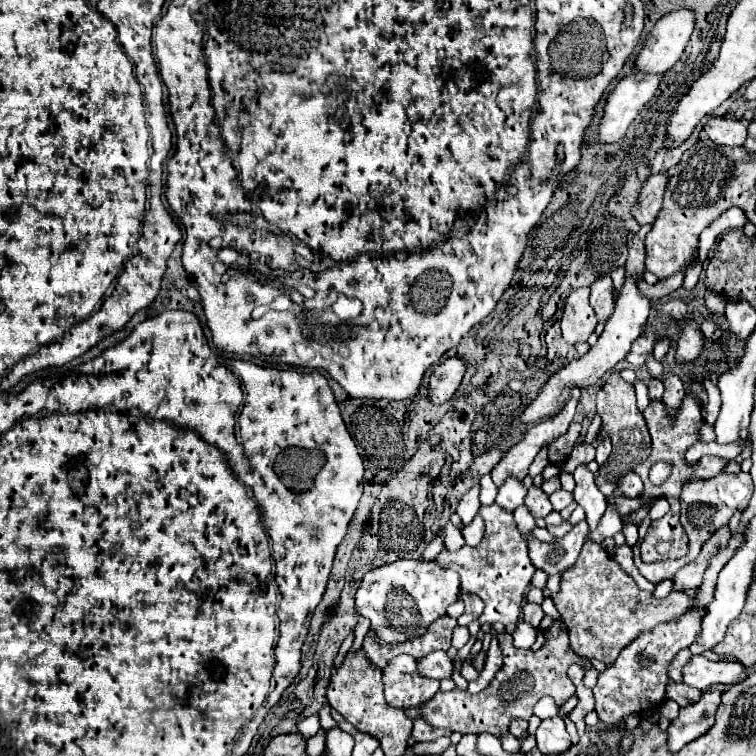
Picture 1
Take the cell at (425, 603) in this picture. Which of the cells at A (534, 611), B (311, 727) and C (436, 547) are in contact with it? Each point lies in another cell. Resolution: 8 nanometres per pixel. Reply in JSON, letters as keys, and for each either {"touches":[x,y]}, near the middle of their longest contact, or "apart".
{"A":"apart","B":"apart","C":{"touches":[427,560]}}

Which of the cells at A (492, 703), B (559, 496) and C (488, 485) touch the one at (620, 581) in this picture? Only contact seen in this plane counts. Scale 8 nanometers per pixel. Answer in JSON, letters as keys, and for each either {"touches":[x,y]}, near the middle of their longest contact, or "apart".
{"A":{"touches":[573,650]},"B":"apart","C":"apart"}

